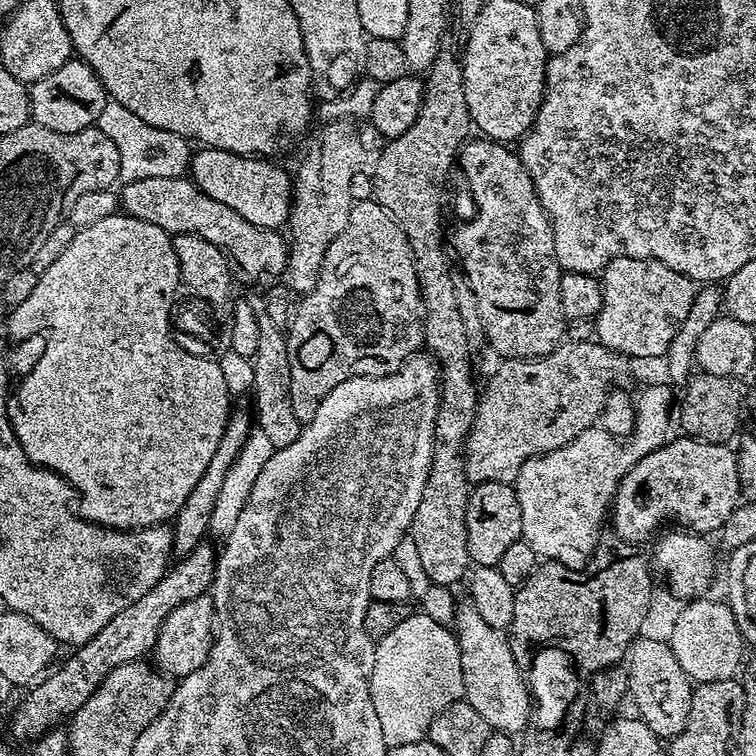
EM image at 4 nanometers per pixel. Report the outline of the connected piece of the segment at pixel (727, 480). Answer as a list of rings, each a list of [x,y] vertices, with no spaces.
[[[681,435],[679,439],[669,439],[658,450],[646,454],[646,458],[639,460],[616,488],[616,497],[613,498],[610,509],[610,528],[612,524],[611,531],[629,544],[640,546],[643,545],[643,540],[651,541],[665,527],[663,524],[667,520],[673,520],[676,523],[673,525],[689,532],[719,533],[726,520],[742,503],[735,451],[728,444],[711,444],[693,440],[686,435]]]

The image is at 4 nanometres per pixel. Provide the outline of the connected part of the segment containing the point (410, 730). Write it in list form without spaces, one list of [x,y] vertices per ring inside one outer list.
[[[417,611],[406,622],[402,622],[386,638],[376,645],[374,670],[368,679],[370,694],[374,702],[374,711],[378,714],[378,723],[382,726],[382,738],[388,745],[418,742],[428,734],[430,722],[442,709],[464,696],[464,679],[460,651],[453,629],[444,627],[424,612]]]

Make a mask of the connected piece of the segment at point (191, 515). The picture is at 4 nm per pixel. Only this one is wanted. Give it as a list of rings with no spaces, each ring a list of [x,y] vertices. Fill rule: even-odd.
[[[236,410],[229,415],[228,425],[222,434],[222,442],[218,442],[218,450],[214,450],[210,466],[206,466],[202,478],[198,478],[198,486],[194,486],[194,490],[190,490],[190,494],[186,497],[186,502],[182,502],[182,510],[178,510],[176,519],[171,525],[172,550],[177,557],[187,556],[190,550],[197,548],[209,535],[210,518],[214,514],[214,505],[218,502],[218,493],[222,491],[222,482],[225,481],[230,466],[234,466],[234,458],[238,458],[242,446],[246,446],[246,438],[252,431],[254,420],[249,413],[247,416],[246,413]]]

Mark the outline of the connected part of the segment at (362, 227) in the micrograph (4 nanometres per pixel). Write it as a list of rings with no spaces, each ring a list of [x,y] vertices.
[[[371,198],[353,203],[346,230],[342,230],[326,250],[314,290],[301,300],[304,301],[300,305],[295,305],[286,335],[290,358],[289,398],[294,415],[302,425],[318,414],[322,398],[326,398],[338,382],[359,376],[394,374],[424,343],[424,307],[414,274],[410,242],[406,242],[406,234],[398,230],[398,222]]]

